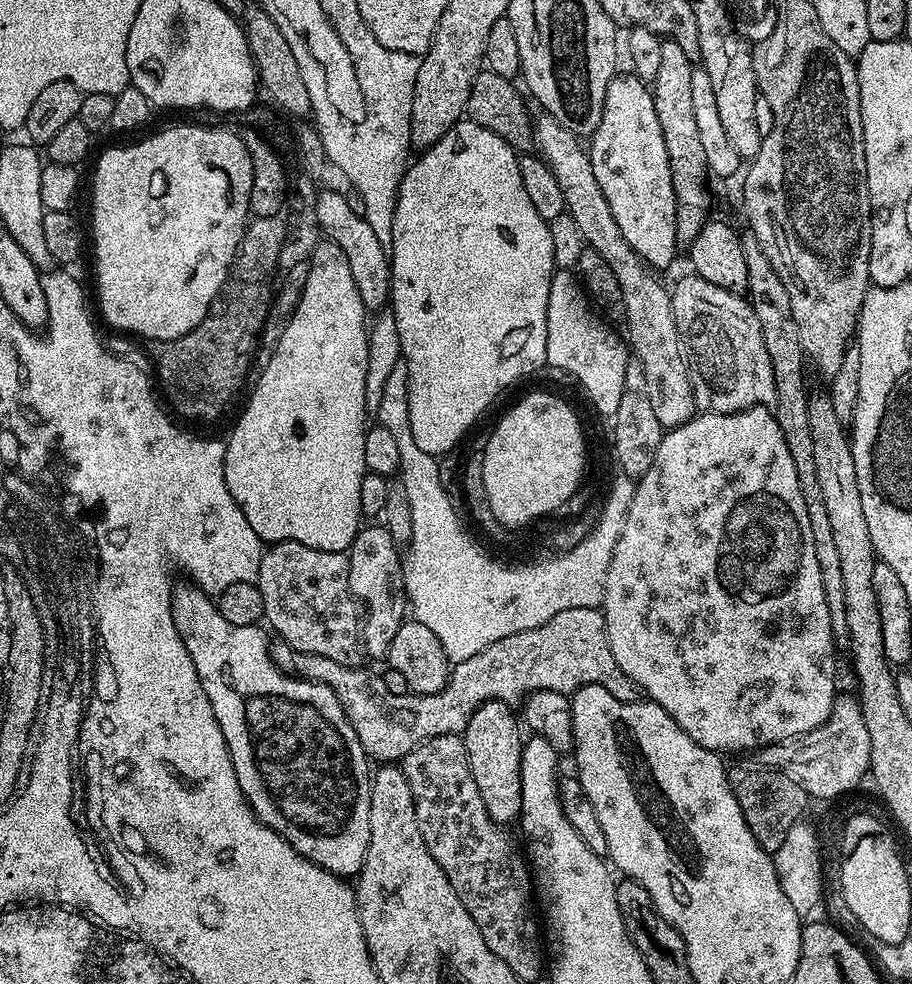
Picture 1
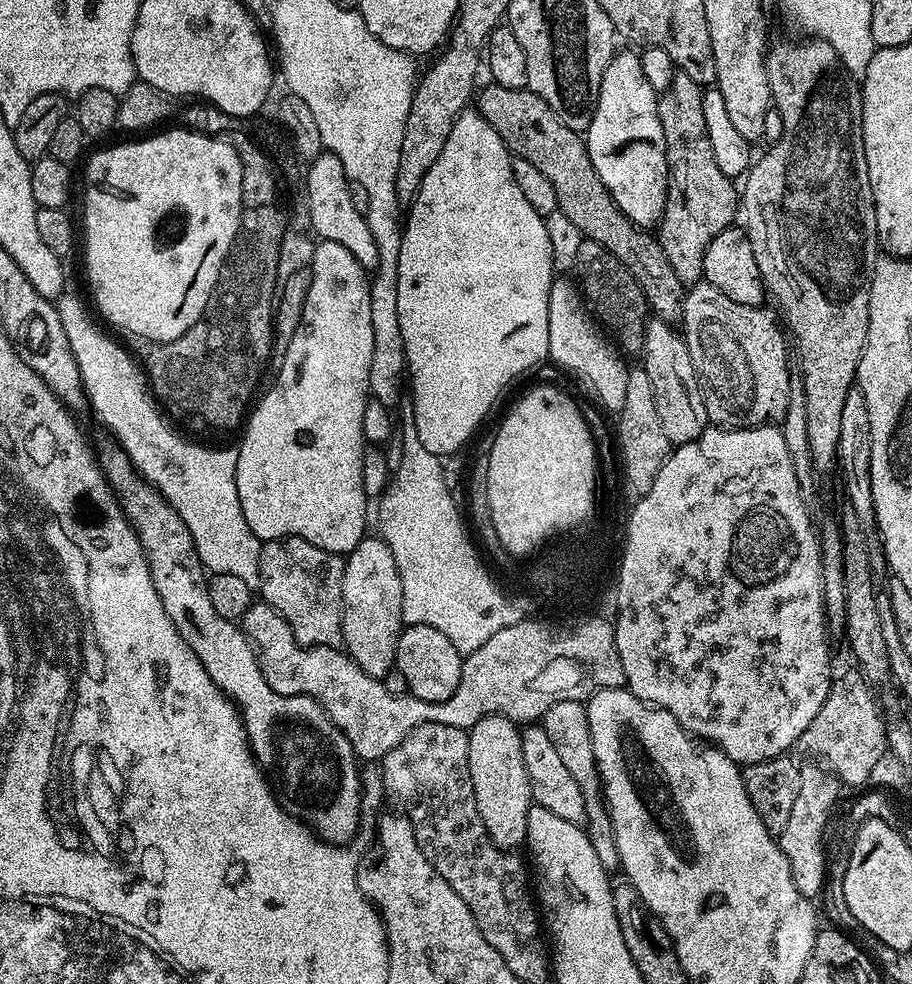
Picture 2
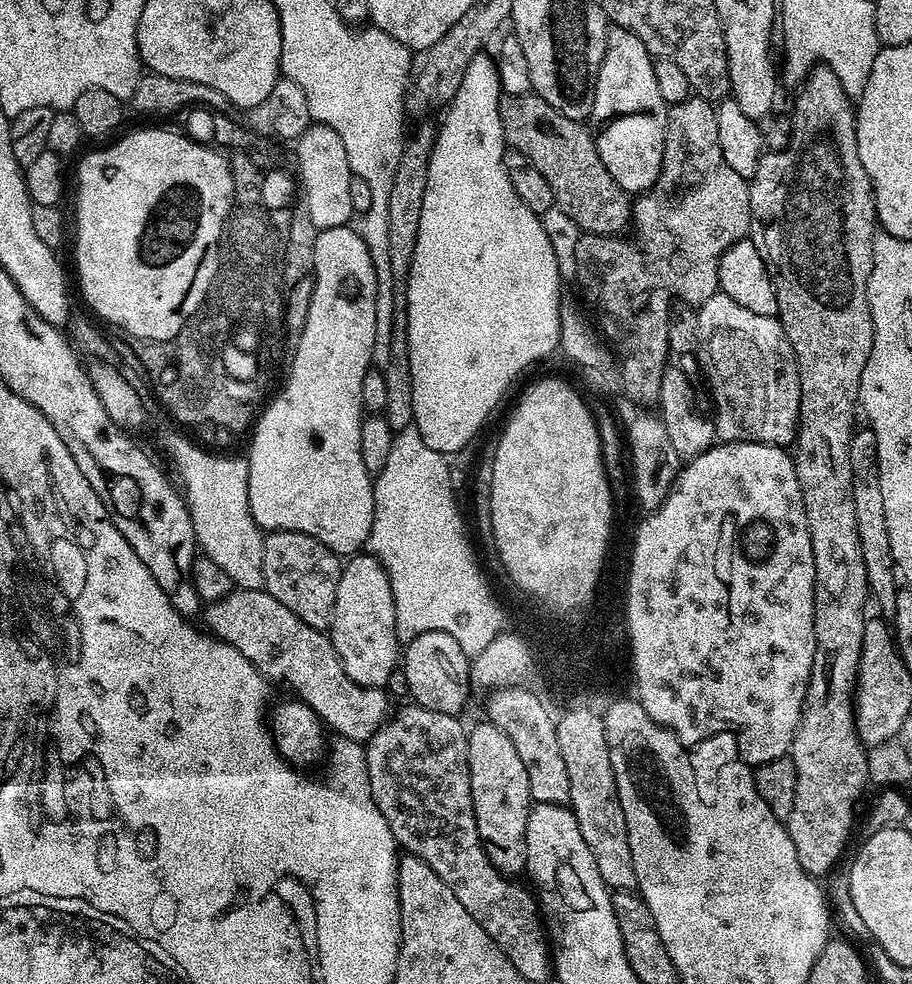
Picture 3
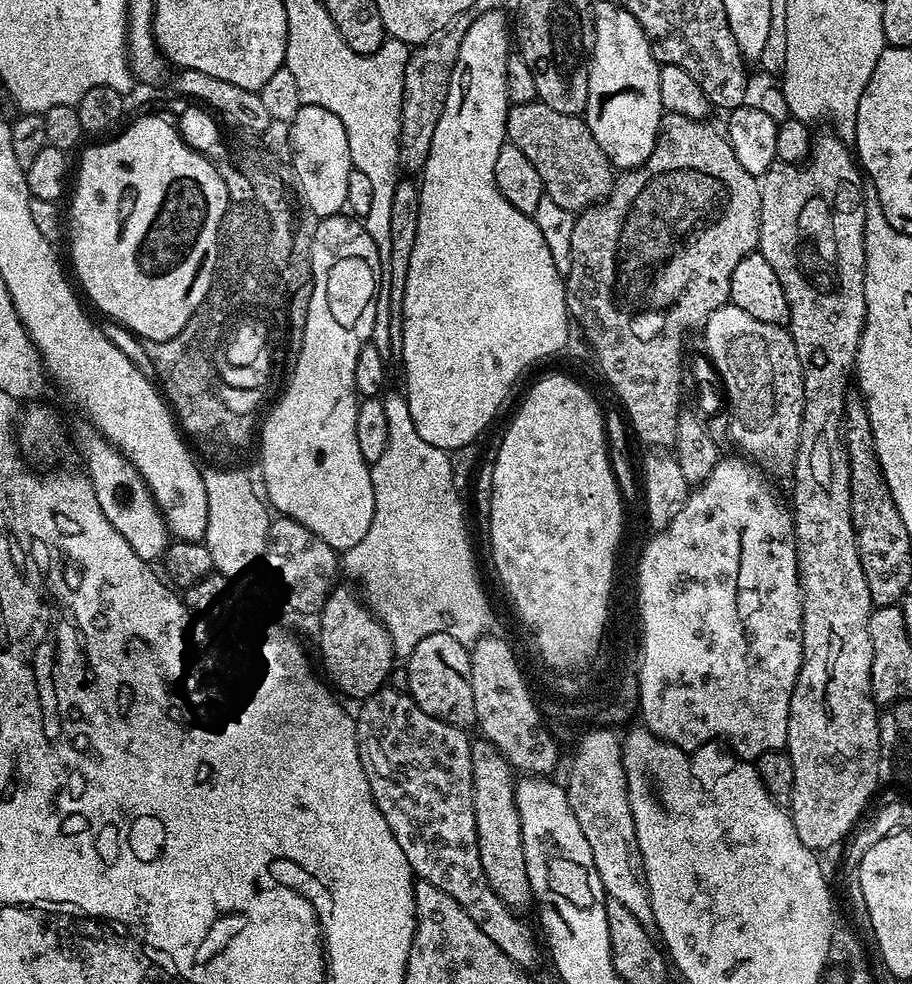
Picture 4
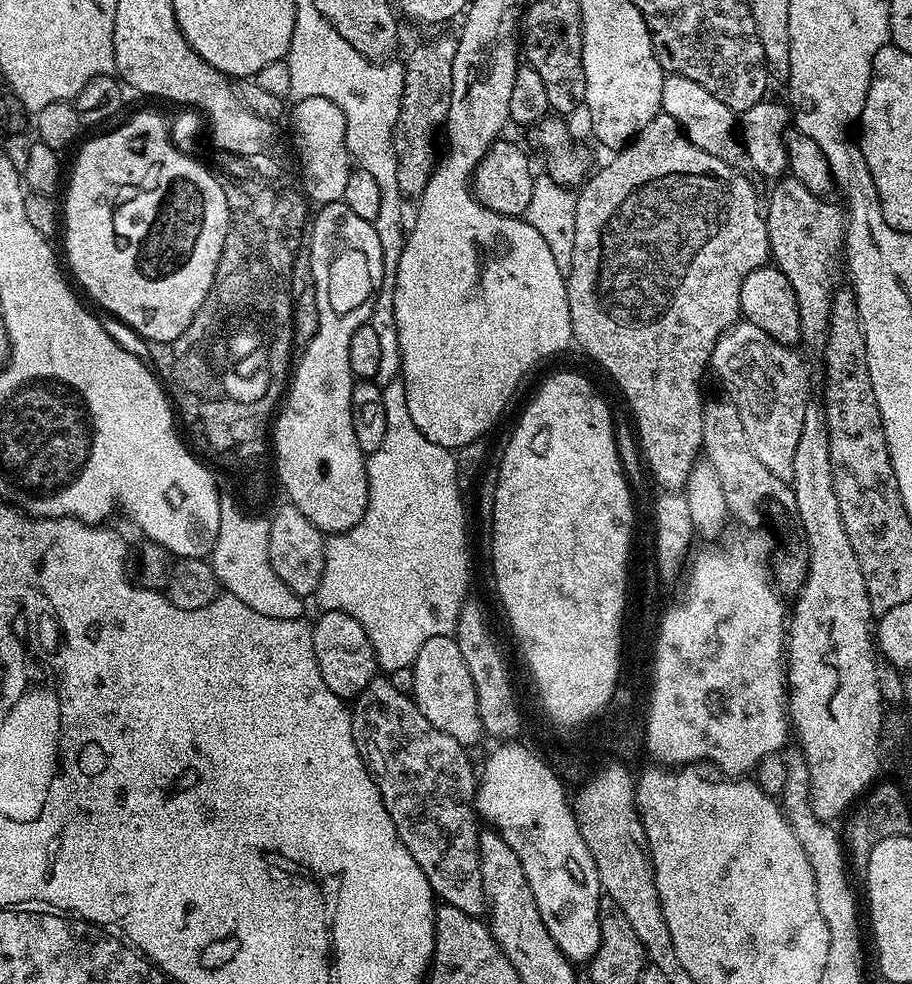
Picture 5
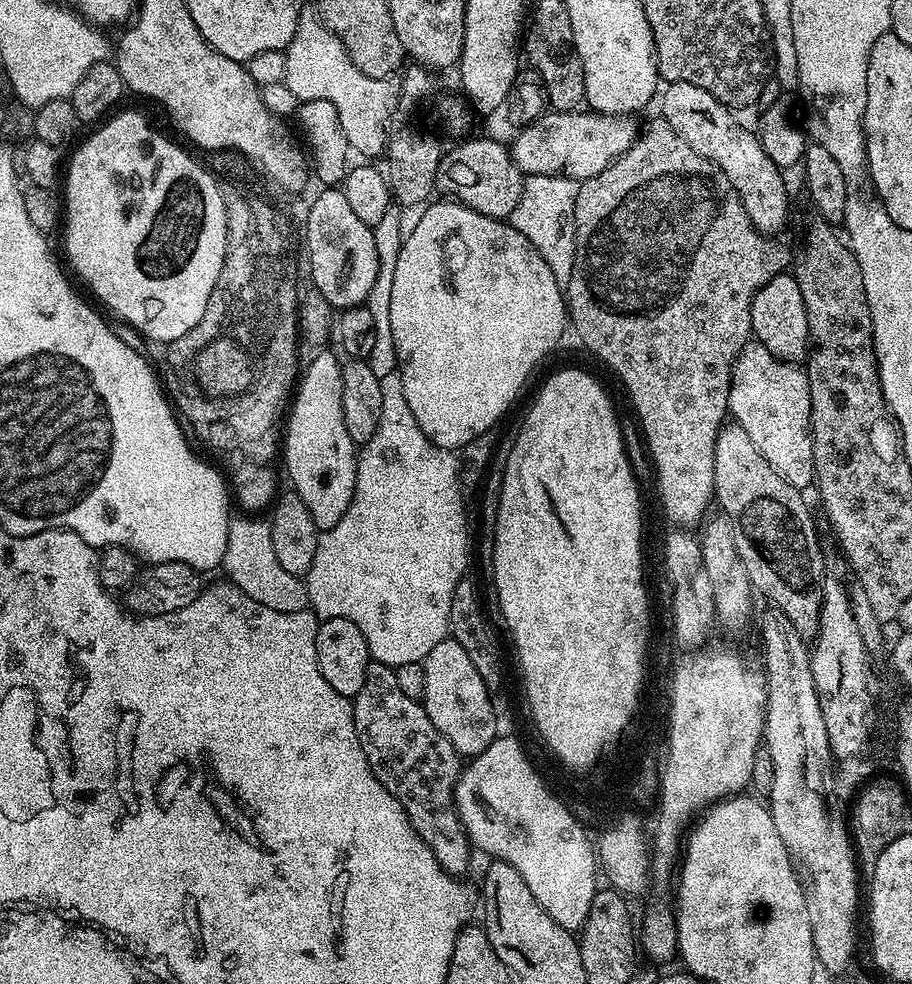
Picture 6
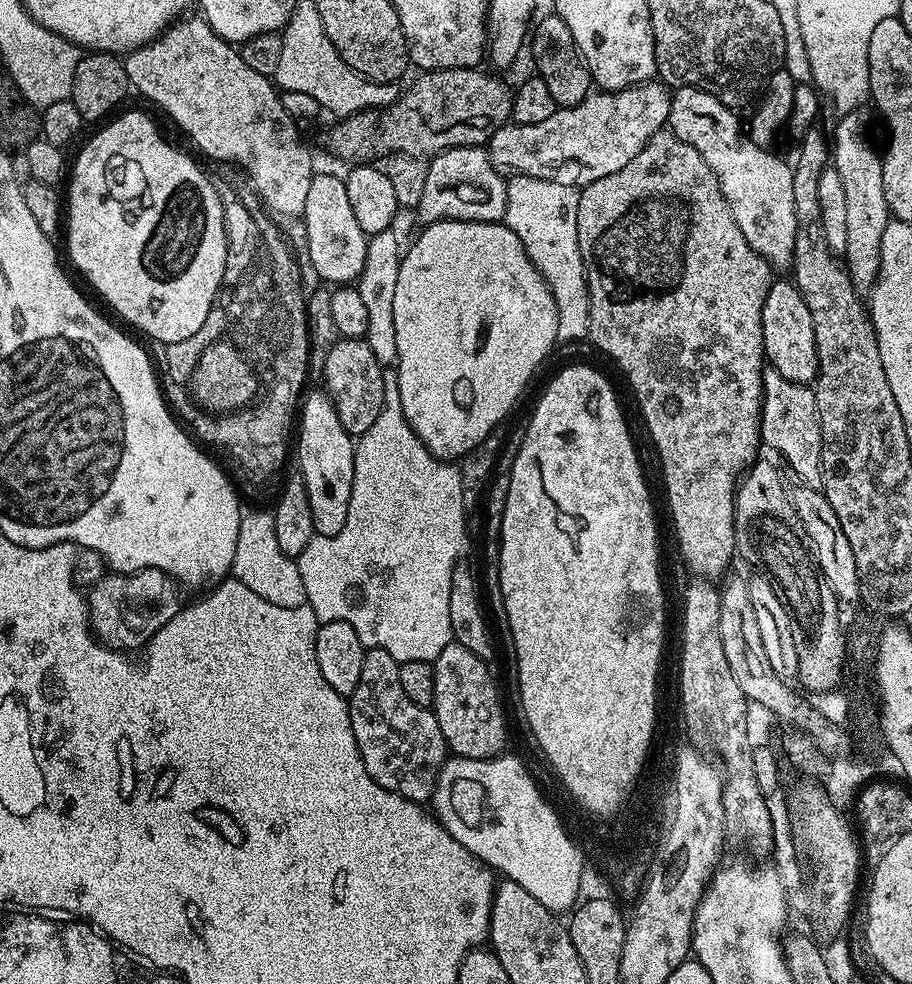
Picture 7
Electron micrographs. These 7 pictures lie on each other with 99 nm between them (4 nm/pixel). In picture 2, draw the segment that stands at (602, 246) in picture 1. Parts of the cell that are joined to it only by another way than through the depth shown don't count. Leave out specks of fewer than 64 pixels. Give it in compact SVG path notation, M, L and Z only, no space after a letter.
M652 318L644 326L642 367L649 375L654 392L654 403L658 408L663 433L672 446L694 442L710 426L706 414L706 402L698 386L698 374L694 374L694 362L690 362L690 350L683 335L673 325Z

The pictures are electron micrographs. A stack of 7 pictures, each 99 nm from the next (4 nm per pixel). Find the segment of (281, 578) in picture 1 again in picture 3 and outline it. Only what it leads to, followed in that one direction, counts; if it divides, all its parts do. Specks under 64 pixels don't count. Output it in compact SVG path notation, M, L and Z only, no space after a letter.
M270 532L264 537L262 550L263 589L269 592L286 610L294 610L306 626L321 630L332 625L334 594L338 594L341 557L330 551L318 538L297 532Z

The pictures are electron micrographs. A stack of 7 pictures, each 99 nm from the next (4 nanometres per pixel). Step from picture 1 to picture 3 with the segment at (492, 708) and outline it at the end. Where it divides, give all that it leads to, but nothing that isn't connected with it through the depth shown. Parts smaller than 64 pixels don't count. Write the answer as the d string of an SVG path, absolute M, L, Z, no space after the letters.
M489 722L471 725L468 733L468 761L470 762L470 790L472 791L474 818L478 822L478 834L484 844L486 858L490 858L490 862L504 876L519 877L519 872L523 873L528 866L526 862L526 826L534 807L526 766L522 764L510 738L498 726Z

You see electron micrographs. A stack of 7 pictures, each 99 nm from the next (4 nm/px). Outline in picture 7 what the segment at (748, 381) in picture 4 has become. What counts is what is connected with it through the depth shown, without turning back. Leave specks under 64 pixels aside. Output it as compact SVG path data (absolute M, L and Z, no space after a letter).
M771 366L764 369L764 399L760 406L760 434L768 444L792 467L801 485L820 488L822 470L822 430L818 422L816 393L809 385L795 384Z

